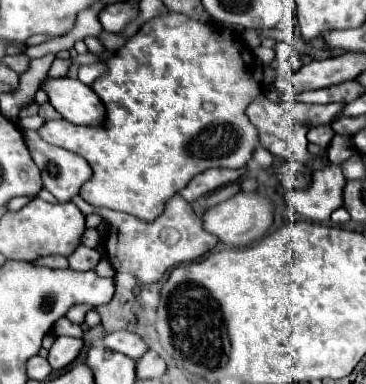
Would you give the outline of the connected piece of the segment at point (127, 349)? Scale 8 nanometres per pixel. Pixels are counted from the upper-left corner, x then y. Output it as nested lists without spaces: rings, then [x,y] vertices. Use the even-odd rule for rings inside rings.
[[[115,331],[115,333],[109,333],[105,339],[103,339],[103,345],[111,351],[117,351],[117,353],[123,353],[131,359],[139,359],[145,351],[147,351],[147,345],[143,343],[143,339],[139,335],[133,335],[129,331]]]

